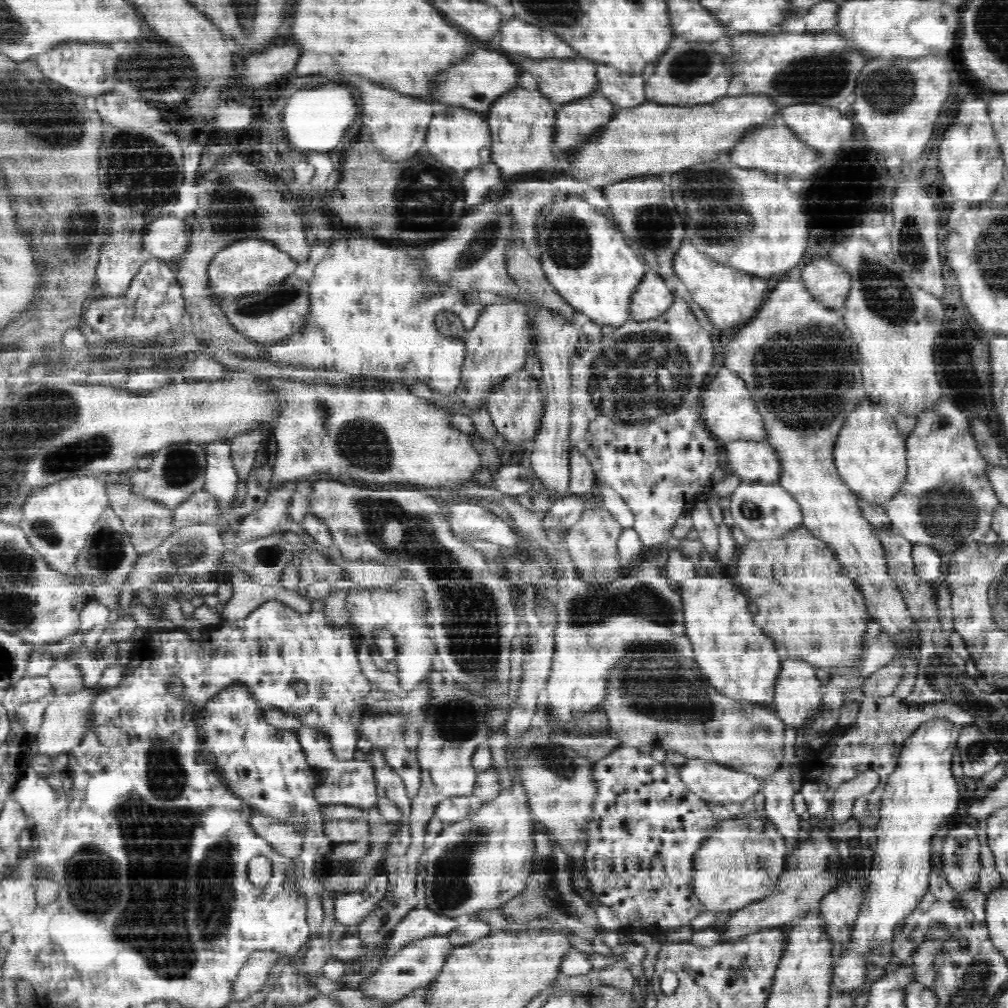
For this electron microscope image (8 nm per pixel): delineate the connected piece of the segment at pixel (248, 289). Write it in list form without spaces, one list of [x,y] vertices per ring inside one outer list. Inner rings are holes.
[[[250,238],[232,242],[218,250],[206,268],[206,291],[210,300],[218,307],[242,298],[252,297],[263,292],[267,286],[279,283],[296,269],[296,264],[285,252],[278,250],[266,240]]]

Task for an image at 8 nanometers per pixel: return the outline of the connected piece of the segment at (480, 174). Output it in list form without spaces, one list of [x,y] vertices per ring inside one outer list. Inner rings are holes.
[[[492,164],[480,166],[476,170],[468,170],[461,180],[466,206],[482,202],[486,198],[486,194],[488,194],[488,188],[492,186],[492,182],[496,178],[498,178],[498,170]]]

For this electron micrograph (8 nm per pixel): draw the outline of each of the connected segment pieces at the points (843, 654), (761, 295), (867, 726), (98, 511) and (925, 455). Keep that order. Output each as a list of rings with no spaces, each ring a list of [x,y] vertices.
[[[804,528],[777,541],[748,541],[737,561],[734,581],[742,590],[742,594],[754,598],[752,602],[758,606],[758,612],[766,618],[766,634],[770,634],[778,644],[784,646],[790,660],[806,660],[816,670],[826,670],[831,674],[857,673],[861,670],[866,656],[868,624],[872,621],[863,594],[854,586],[854,581],[843,573],[843,566],[834,558],[826,542],[816,540],[808,529]]]
[[[683,244],[674,262],[675,274],[684,282],[692,299],[706,312],[714,326],[722,330],[734,330],[752,321],[768,299],[768,278],[744,274],[734,266],[713,260],[698,252],[692,244]]]
[[[894,696],[864,698],[859,702],[859,710],[858,723],[850,728],[846,735],[837,736],[827,748],[829,752],[828,765],[824,768],[822,778],[816,781],[806,780],[800,792],[813,819],[822,818],[832,813],[830,804],[832,804],[833,792],[838,784],[842,784],[846,780],[852,780],[852,778],[861,776],[866,772],[874,772],[879,777],[877,786],[870,792],[865,792],[858,797],[852,812],[852,814],[856,813],[856,817],[862,821],[862,828],[874,828],[880,816],[881,794],[888,785],[889,779],[897,770],[902,740],[906,740],[906,736],[910,737],[916,729],[930,720],[942,718],[950,720],[956,725],[968,726],[977,723],[977,714],[952,701],[945,702],[942,705],[925,707],[923,710],[908,711],[902,705],[901,700]]]
[[[71,475],[36,490],[22,508],[24,516],[19,525],[24,528],[28,540],[42,554],[46,564],[54,572],[64,574],[72,565],[76,565],[86,536],[89,536],[108,506],[110,501],[107,483],[98,479],[98,475]]]
[[[944,398],[933,411],[920,414],[912,433],[907,436],[908,476],[901,492],[889,504],[883,506],[897,534],[913,544],[925,544],[934,547],[941,555],[946,570],[952,564],[952,556],[956,550],[970,543],[984,540],[986,534],[993,530],[994,516],[1003,508],[1000,497],[990,481],[991,464],[978,449],[977,438],[974,437],[972,422],[966,412],[958,408],[956,402]]]

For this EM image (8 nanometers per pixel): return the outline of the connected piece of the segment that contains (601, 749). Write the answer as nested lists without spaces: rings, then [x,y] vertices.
[[[606,732],[606,734],[586,734],[586,736],[576,736],[576,738],[551,733],[548,734],[548,742],[554,745],[570,746],[573,750],[578,750],[580,754],[586,754],[596,761],[612,754],[618,746],[624,744],[620,738],[616,738],[610,732]]]

